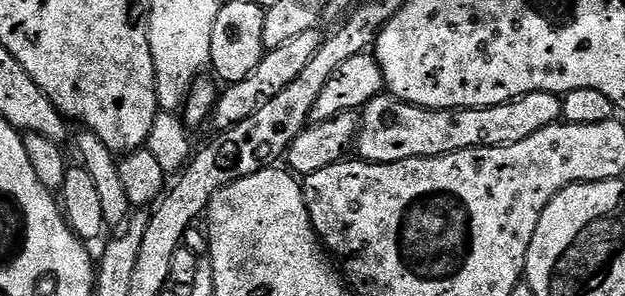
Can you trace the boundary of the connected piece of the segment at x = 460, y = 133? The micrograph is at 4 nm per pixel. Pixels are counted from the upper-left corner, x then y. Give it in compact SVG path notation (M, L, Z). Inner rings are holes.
M531 92L503 104L454 110L432 110L382 96L372 98L360 111L355 151L360 161L380 166L412 158L438 158L480 146L519 144L519 140L527 140L527 136L561 121L561 98L551 92Z

